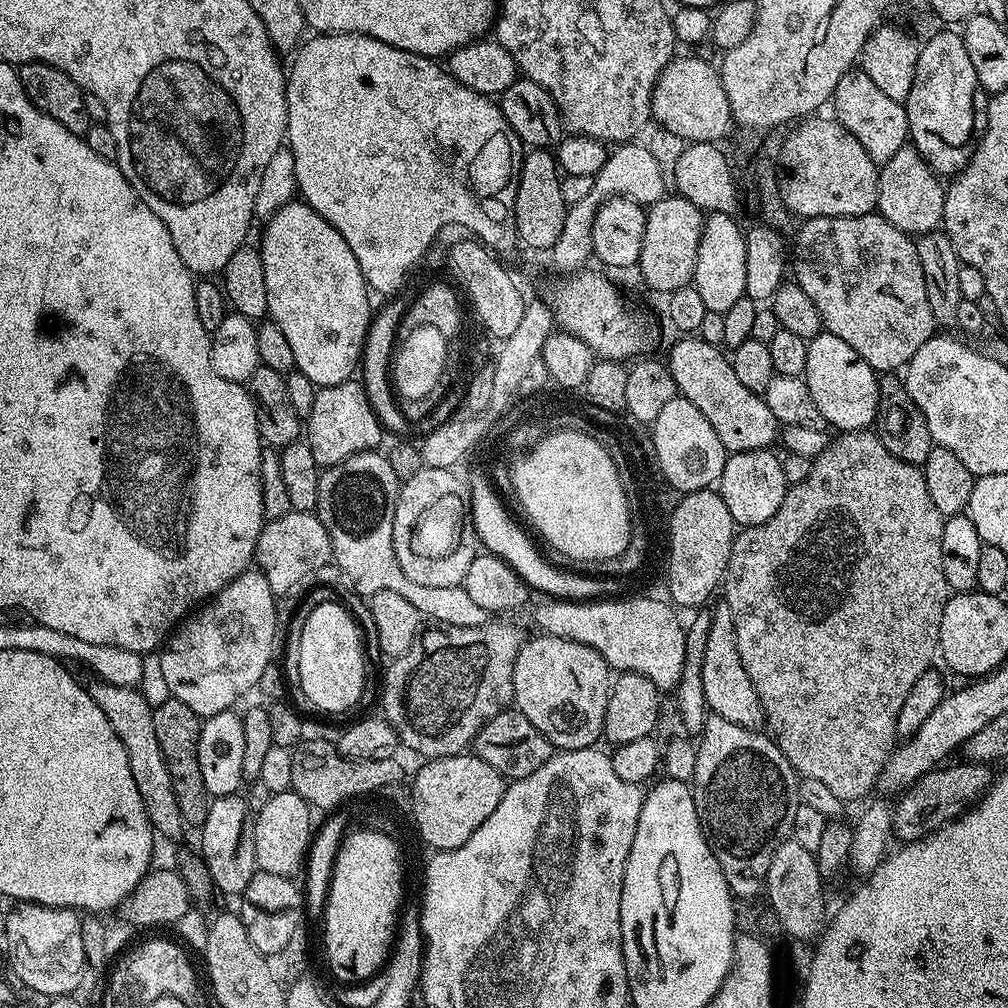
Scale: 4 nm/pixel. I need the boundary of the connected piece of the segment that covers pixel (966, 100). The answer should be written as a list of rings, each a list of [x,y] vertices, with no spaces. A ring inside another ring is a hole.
[[[956,30],[944,31],[948,32],[936,32],[921,43],[906,107],[911,147],[922,154],[937,176],[952,178],[967,166],[977,140],[988,127],[990,96],[974,74],[963,35]]]

